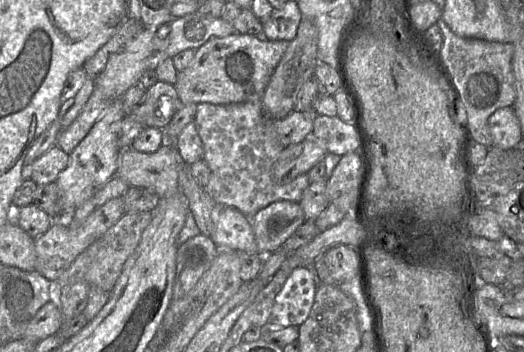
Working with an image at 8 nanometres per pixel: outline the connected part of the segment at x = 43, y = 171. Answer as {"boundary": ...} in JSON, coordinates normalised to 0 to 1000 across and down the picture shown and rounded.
{"boundary":[[[103,412],[63,460],[57,509],[71,526],[107,517],[130,460],[132,440],[113,415]]]}

